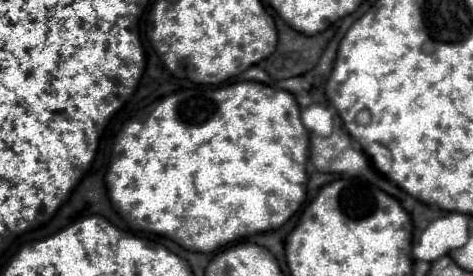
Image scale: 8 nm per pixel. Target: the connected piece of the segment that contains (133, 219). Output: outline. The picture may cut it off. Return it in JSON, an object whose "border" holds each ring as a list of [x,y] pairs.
{"border":[[[233,82],[233,84],[225,84],[225,86],[193,86],[193,88],[173,92],[169,96],[161,98],[159,102],[149,104],[119,132],[117,142],[113,146],[113,162],[109,166],[105,182],[107,182],[111,204],[115,206],[115,210],[121,214],[121,218],[133,230],[161,234],[191,252],[215,252],[221,246],[227,246],[239,238],[277,230],[297,212],[297,208],[305,200],[307,148],[309,148],[309,132],[301,124],[299,106],[297,106],[293,94],[289,94],[285,90],[275,90],[261,82]]]}

